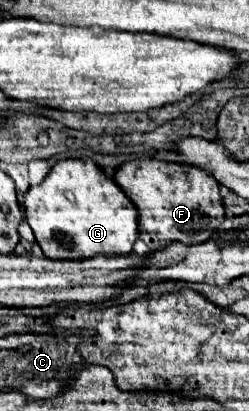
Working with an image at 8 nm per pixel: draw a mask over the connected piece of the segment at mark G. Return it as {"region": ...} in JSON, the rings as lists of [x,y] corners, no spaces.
{"region":[[[68,158],[56,162],[40,184],[28,188],[24,196],[24,212],[44,256],[54,260],[86,260],[98,254],[130,254],[138,238],[138,212],[134,204],[92,158]]]}

